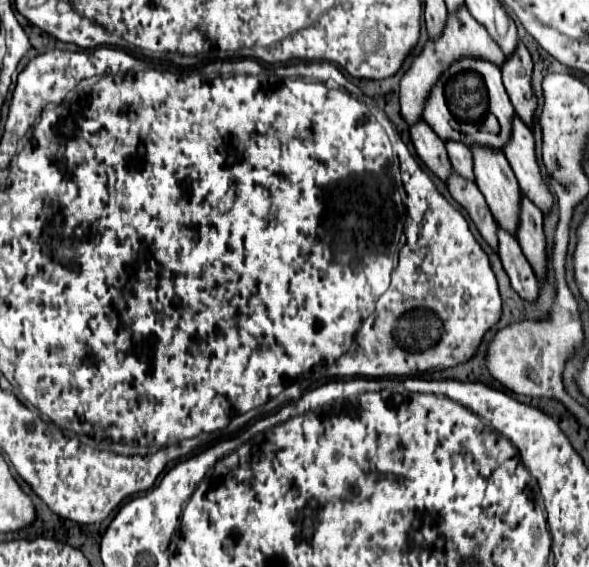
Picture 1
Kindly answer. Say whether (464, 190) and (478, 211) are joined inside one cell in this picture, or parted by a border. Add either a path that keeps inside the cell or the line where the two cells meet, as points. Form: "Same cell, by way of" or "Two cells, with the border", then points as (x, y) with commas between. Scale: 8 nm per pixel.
Same cell, by way of (473, 202)

